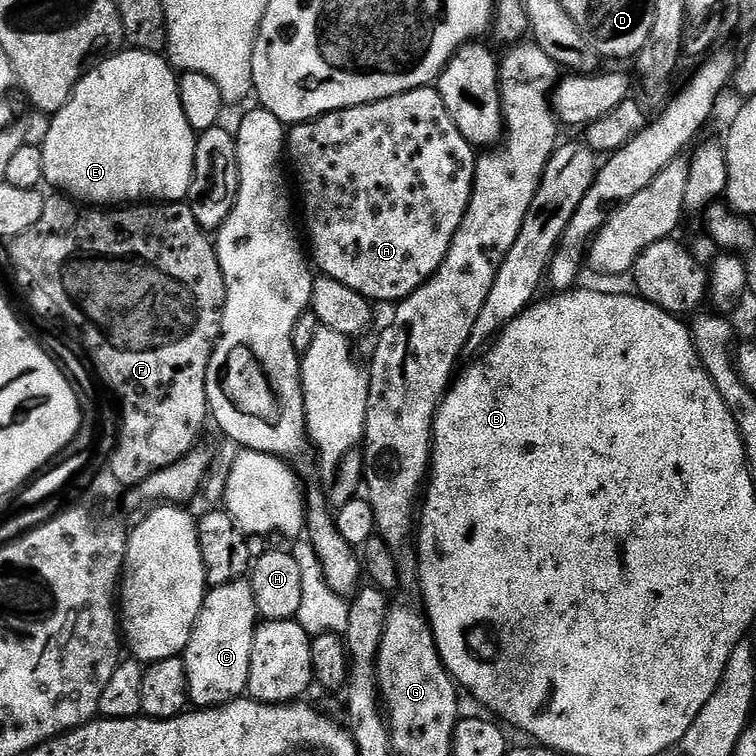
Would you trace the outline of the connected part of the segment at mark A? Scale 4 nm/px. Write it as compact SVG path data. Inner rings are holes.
M435 87L415 88L406 94L398 94L390 98L382 98L375 100L369 104L359 104L358 106L350 106L343 108L337 112L331 112L325 116L319 116L316 120L308 120L305 124L293 124L286 132L286 156L290 161L290 168L296 171L296 180L300 183L300 200L298 196L298 204L304 207L304 224L308 227L308 240L310 245L310 256L314 261L315 267L319 269L323 275L334 278L334 282L342 282L342 286L350 286L350 290L354 290L358 294L362 294L369 302L377 302L376 300L392 300L391 302L399 302L405 300L410 294L414 294L414 290L418 290L428 279L436 273L438 266L442 266L442 262L446 258L446 250L450 250L450 242L454 238L454 234L458 230L458 226L462 222L462 218L468 209L468 203L472 197L472 183L474 182L474 174L476 173L476 162L478 159L477 149L472 147L470 142L466 142L466 138L462 138L462 130L458 130L458 126L454 126L454 118L450 118L450 114L446 114L446 102L442 102L440 93Z

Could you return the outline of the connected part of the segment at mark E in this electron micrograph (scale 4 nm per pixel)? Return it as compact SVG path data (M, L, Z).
M121 50L114 56L101 59L97 68L89 67L80 81L72 89L72 97L62 106L62 110L51 117L52 125L42 141L42 166L44 167L44 184L52 187L85 206L128 206L133 202L184 202L187 201L192 171L194 170L194 154L198 133L186 122L186 114L182 114L182 98L178 98L177 69L161 53L142 52L139 50Z

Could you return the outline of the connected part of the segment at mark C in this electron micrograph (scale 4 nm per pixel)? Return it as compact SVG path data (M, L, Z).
M247 579L223 584L205 595L190 642L182 653L188 679L188 699L197 709L220 708L247 693L250 650L254 646L257 623L254 594Z

